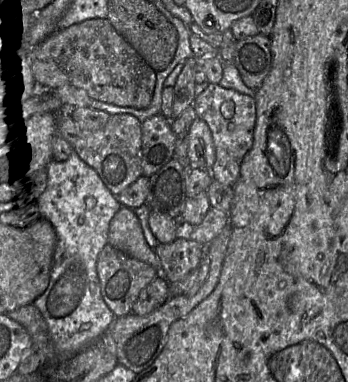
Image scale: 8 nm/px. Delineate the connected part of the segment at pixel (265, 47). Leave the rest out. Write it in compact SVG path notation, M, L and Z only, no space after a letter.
M258 33L237 42L233 63L246 86L257 90L272 67L270 36Z

